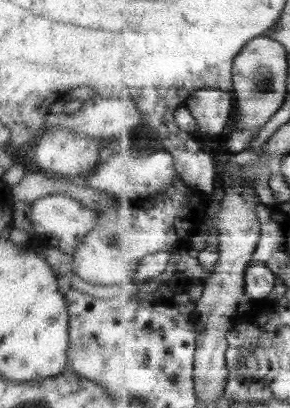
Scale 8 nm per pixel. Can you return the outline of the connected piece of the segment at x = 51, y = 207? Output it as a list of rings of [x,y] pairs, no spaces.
[[[48,194],[31,202],[29,218],[34,230],[34,237],[46,239],[50,247],[58,248],[64,253],[75,252],[80,240],[92,231],[98,221],[98,213],[84,207],[77,199],[66,194]]]

